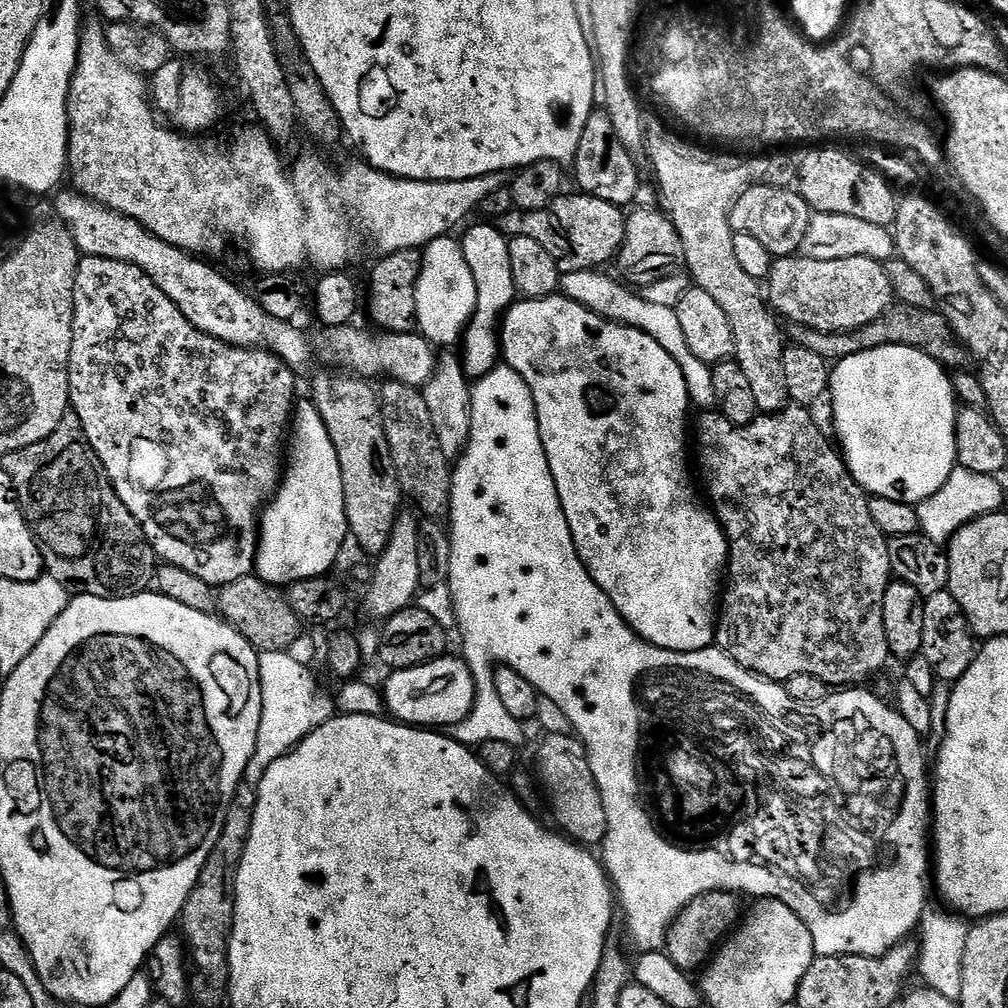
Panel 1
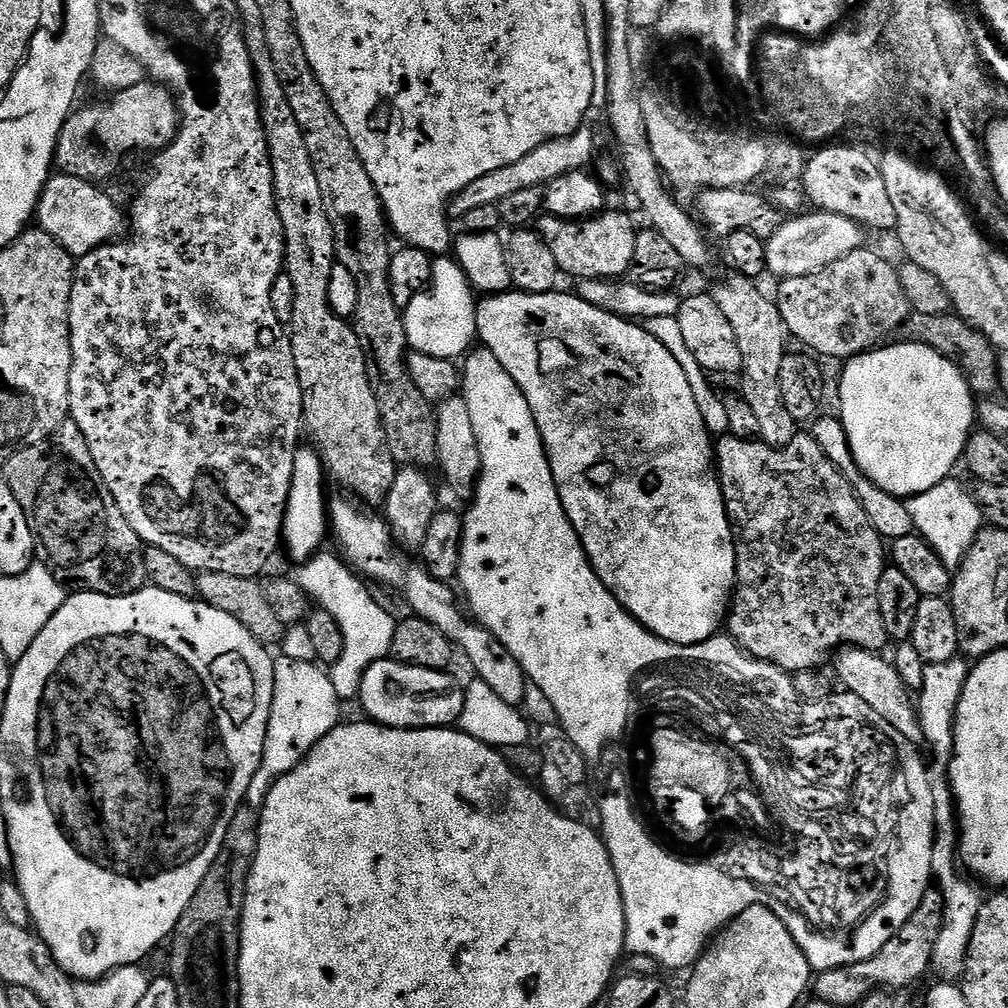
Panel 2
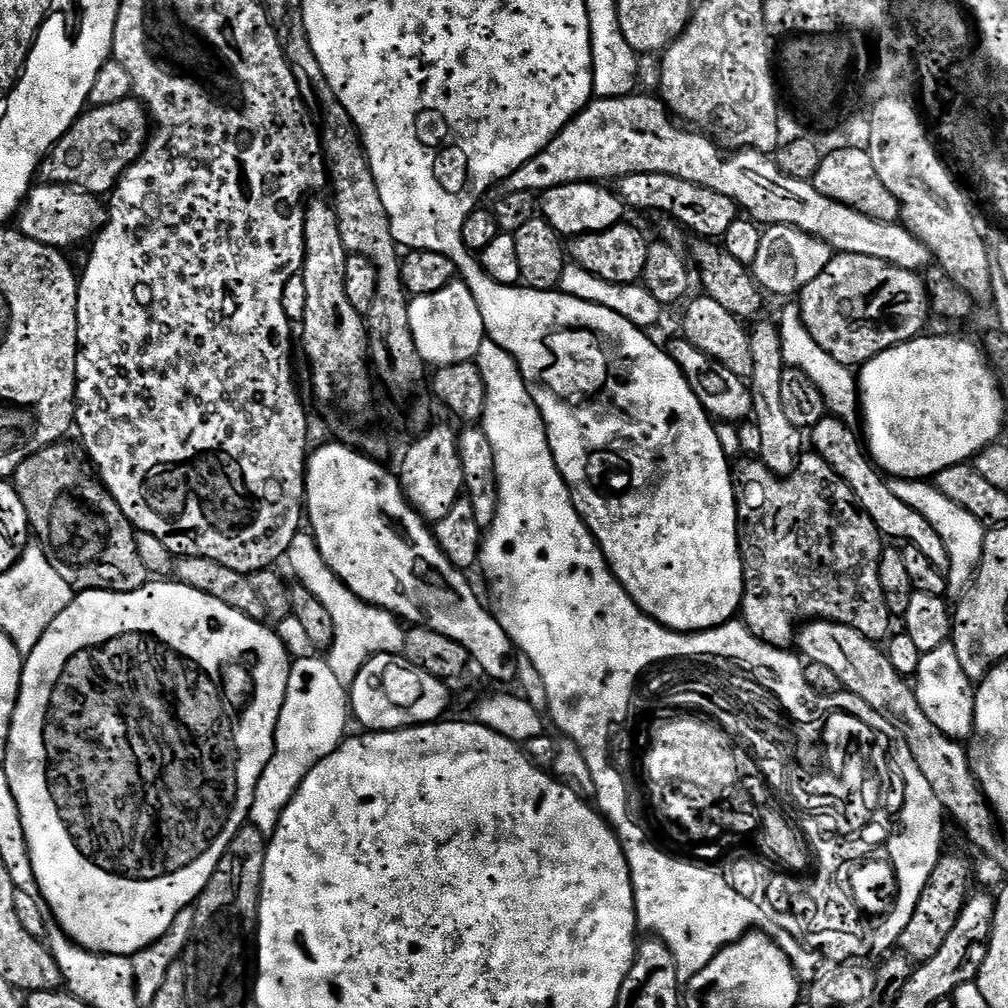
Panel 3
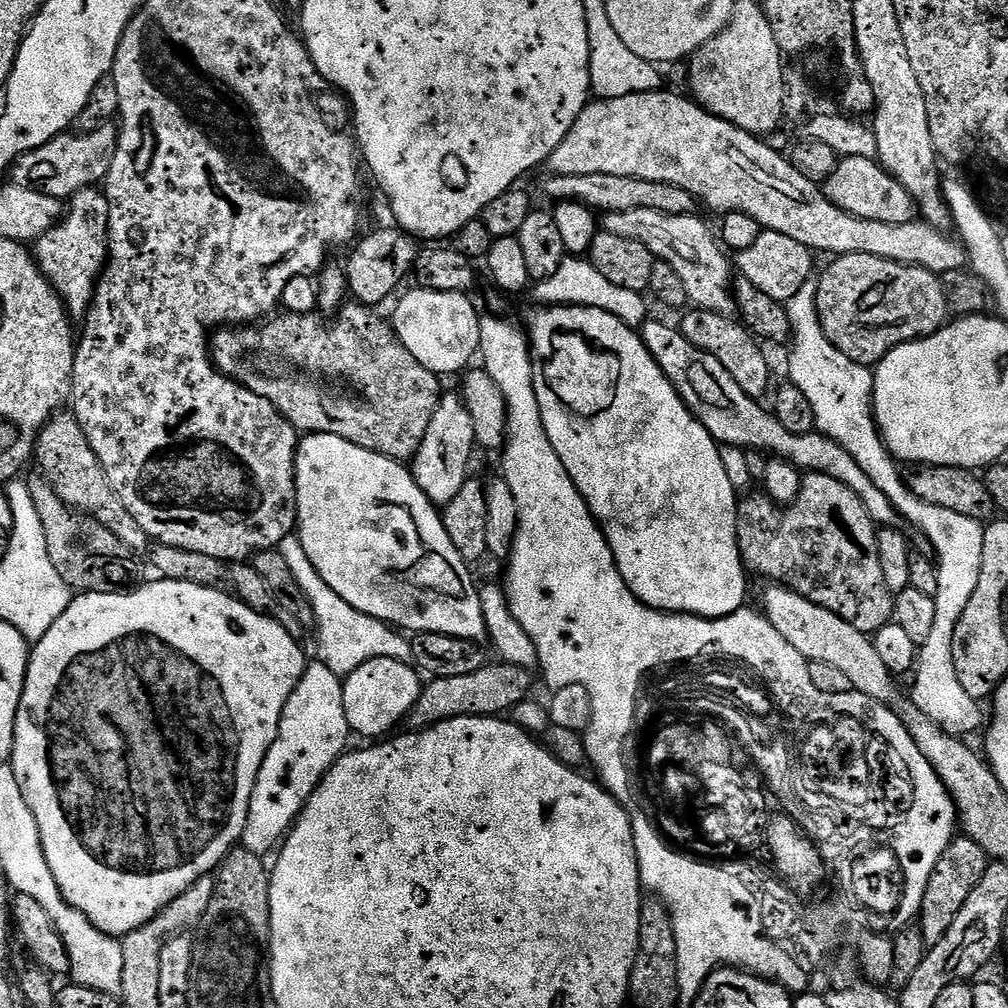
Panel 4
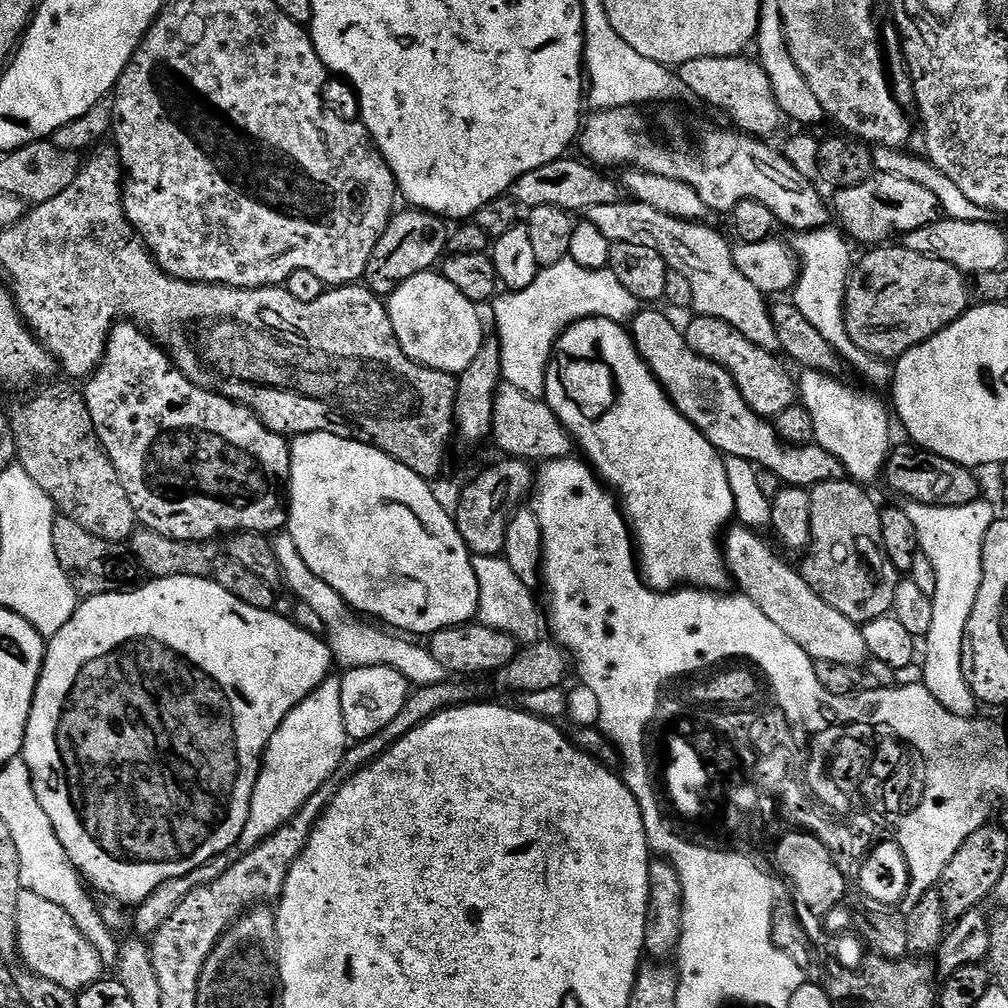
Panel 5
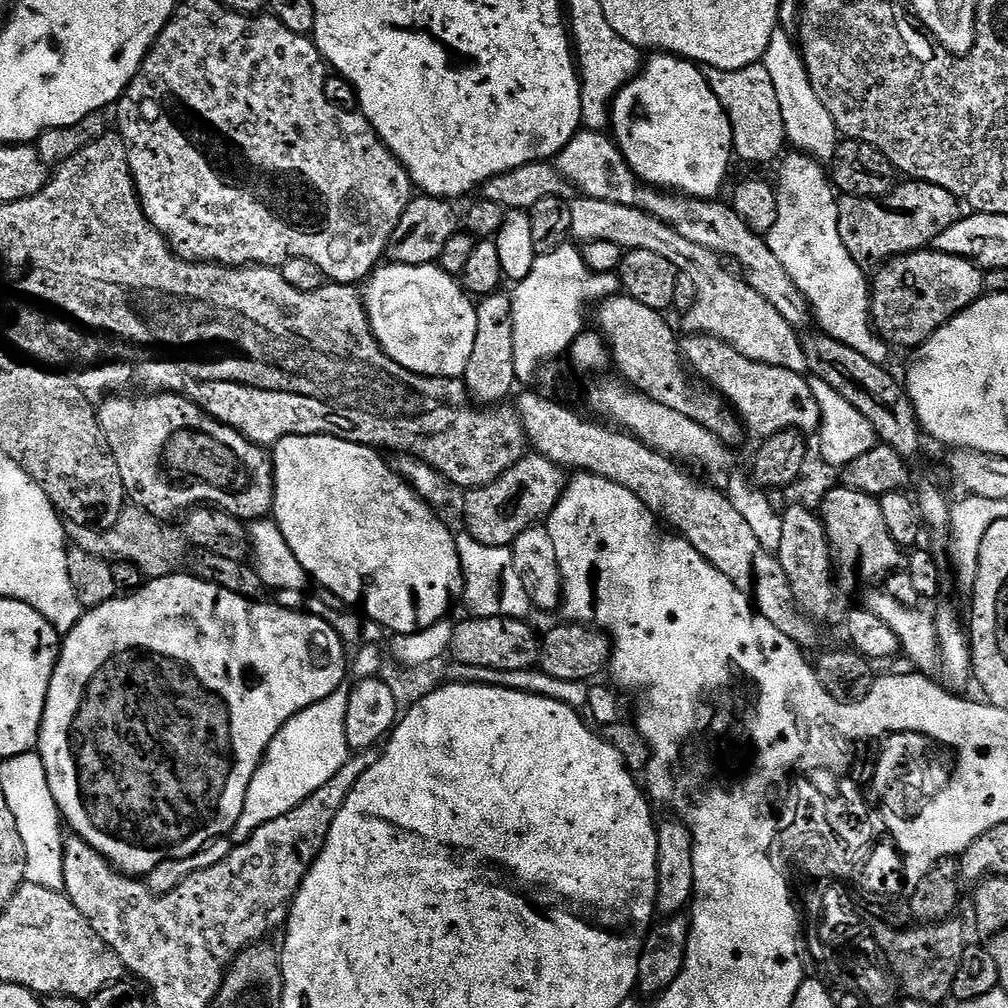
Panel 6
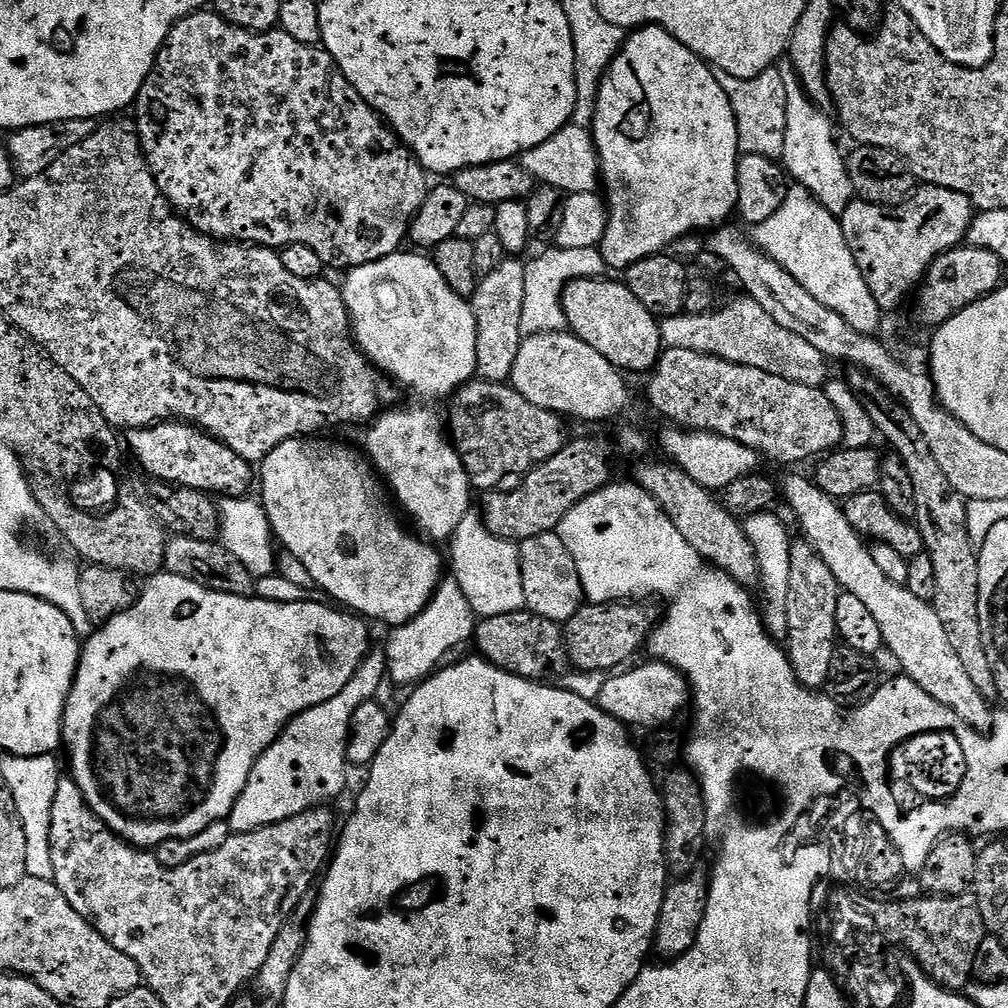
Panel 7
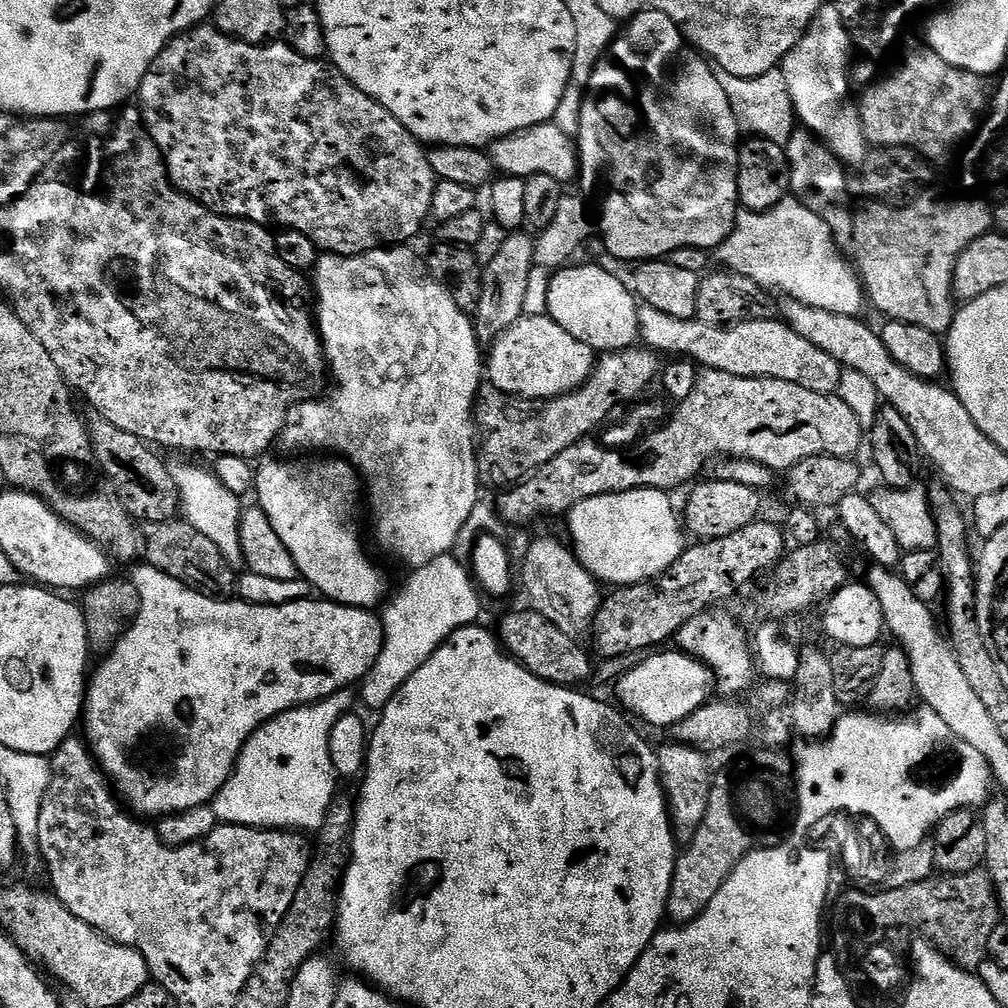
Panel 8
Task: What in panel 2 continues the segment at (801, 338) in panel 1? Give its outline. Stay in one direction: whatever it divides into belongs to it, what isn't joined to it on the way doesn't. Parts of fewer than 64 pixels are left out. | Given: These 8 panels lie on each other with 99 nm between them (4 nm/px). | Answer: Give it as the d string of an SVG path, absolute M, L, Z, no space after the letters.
M912 312L908 320L901 326L899 333L901 341L910 344L921 344L938 350L947 360L952 360L960 367L961 372L968 380L968 386L980 398L988 398L997 391L1000 382L1000 360L996 348L986 334L974 330L961 316L952 312L946 314L918 314Z

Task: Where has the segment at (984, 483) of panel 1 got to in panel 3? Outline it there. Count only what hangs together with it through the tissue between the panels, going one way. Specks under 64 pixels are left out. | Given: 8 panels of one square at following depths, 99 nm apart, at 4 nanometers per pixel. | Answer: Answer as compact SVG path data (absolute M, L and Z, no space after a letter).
M899 478L891 481L892 493L906 506L918 510L921 521L928 524L936 531L938 539L944 543L944 552L948 555L948 568L946 567L946 579L948 581L948 592L954 594L963 593L964 589L972 582L972 577L976 575L976 569L980 566L982 550L984 549L985 525L981 524L974 514L962 510L946 494L939 492L931 483L923 479L902 480Z

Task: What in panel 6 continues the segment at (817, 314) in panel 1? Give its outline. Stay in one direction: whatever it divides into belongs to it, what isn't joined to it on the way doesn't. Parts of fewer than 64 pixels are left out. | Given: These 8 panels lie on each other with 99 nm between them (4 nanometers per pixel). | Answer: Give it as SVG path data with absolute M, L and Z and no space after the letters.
M935 250L907 252L879 265L870 280L872 326L893 349L915 350L929 340L939 328L964 312L985 295L985 269L954 254Z

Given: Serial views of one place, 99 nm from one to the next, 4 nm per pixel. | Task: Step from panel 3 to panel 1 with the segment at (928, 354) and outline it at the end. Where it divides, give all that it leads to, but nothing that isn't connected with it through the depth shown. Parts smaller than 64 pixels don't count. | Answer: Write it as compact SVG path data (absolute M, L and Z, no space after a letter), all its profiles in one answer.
M882 346L878 350L866 350L862 354L854 354L845 360L835 361L830 372L830 400L832 396L832 420L836 423L836 436L845 464L848 465L848 473L859 482L861 488L873 497L881 496L894 502L917 505L924 500L929 500L950 478L952 469L956 463L956 413L958 401L956 392L952 388L951 375L943 364L939 364L934 358L922 354L922 350L914 350L910 346Z

